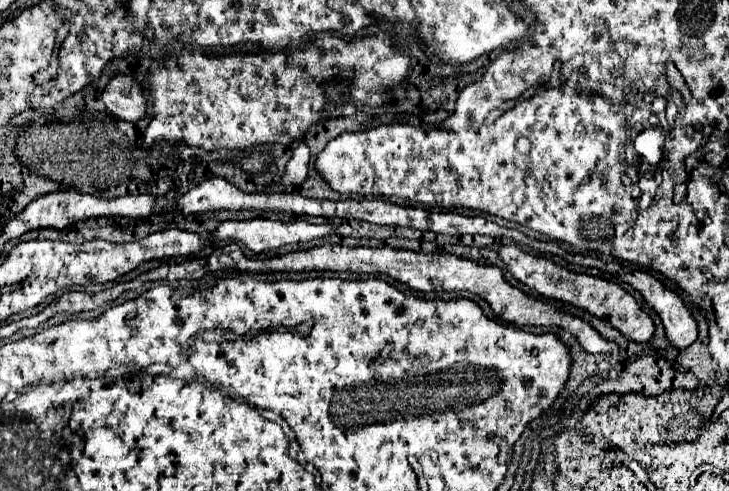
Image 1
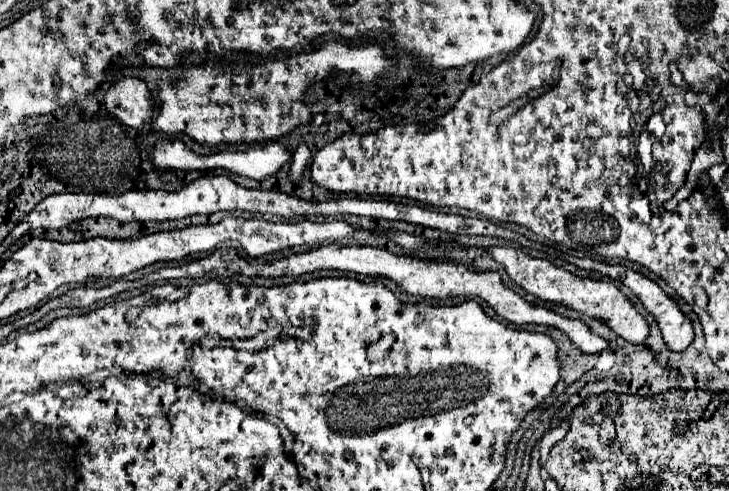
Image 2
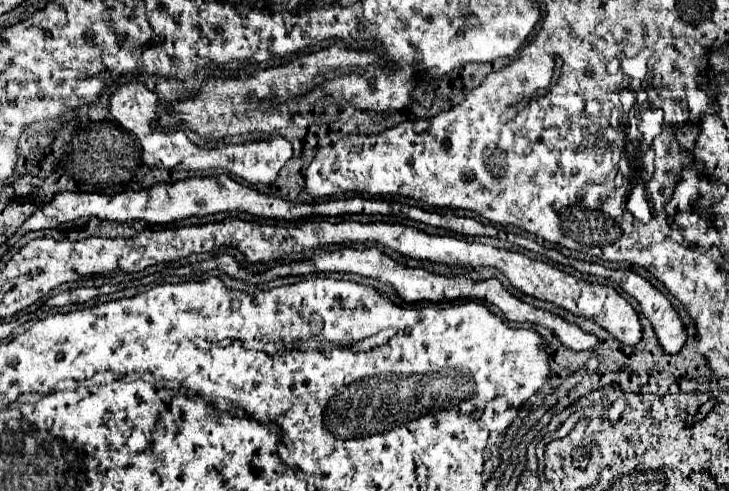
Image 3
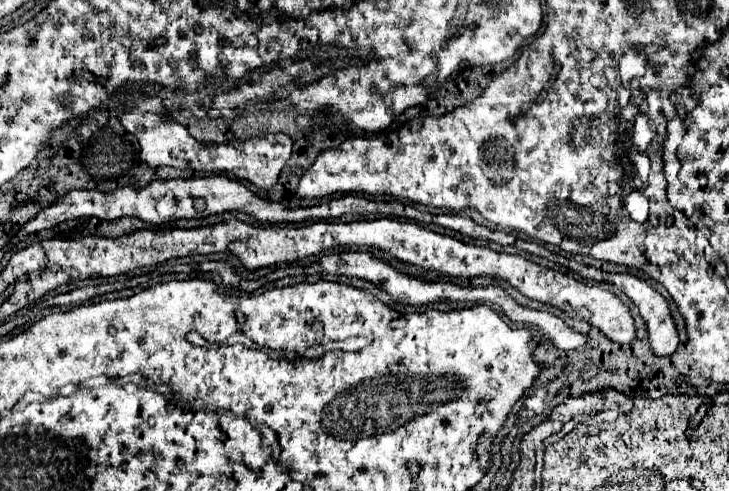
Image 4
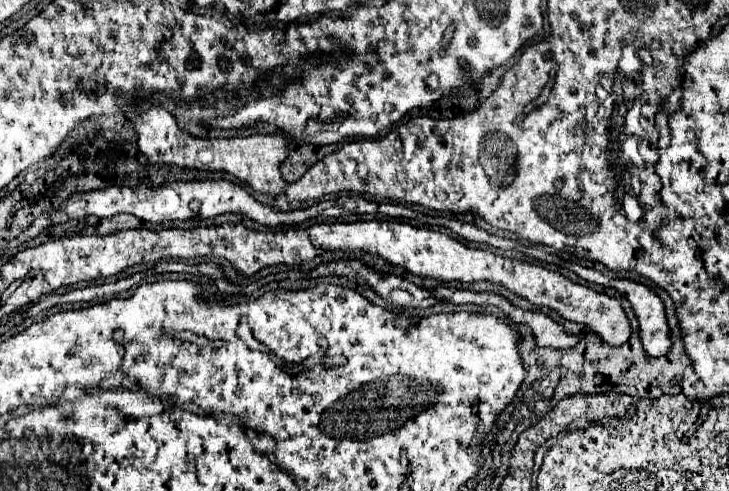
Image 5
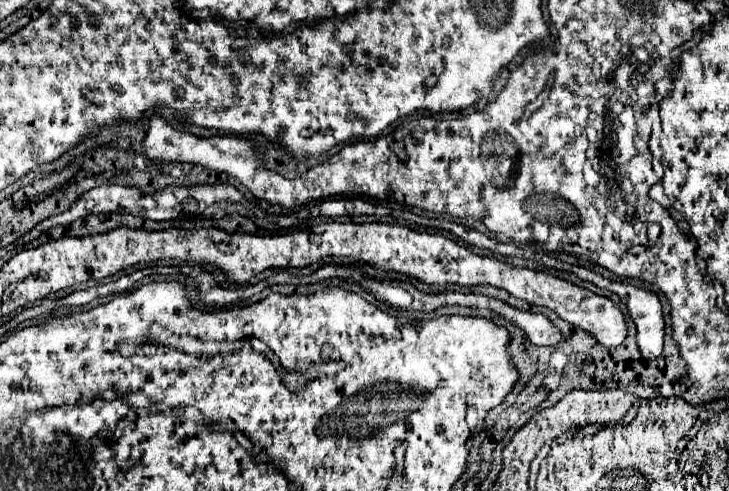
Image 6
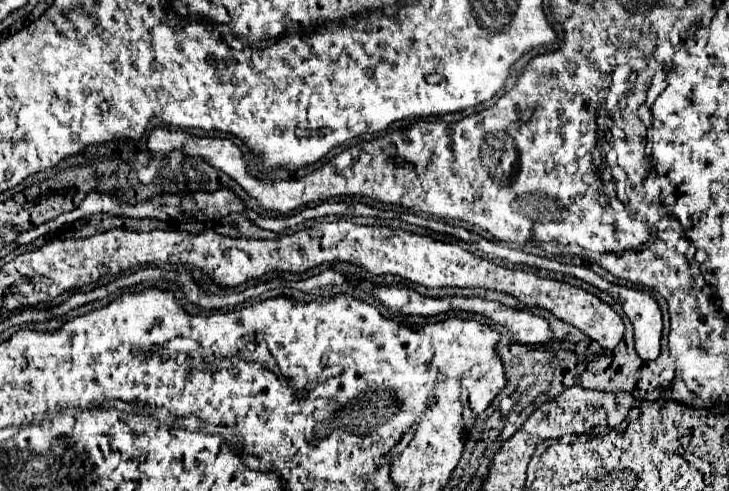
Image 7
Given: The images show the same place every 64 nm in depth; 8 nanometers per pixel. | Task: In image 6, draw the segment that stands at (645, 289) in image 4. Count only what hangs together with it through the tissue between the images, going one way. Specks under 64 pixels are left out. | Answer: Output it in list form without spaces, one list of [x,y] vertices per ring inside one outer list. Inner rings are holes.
[[[576,266],[574,268],[576,276],[586,280],[586,282],[592,282],[600,288],[606,288],[614,294],[618,294],[618,298],[626,304],[628,312],[630,312],[630,318],[634,320],[636,328],[638,328],[638,334],[636,334],[636,342],[638,342],[638,348],[642,352],[642,358],[644,360],[652,360],[652,358],[658,358],[662,354],[662,346],[664,346],[664,318],[662,318],[662,306],[660,306],[660,300],[656,294],[648,292],[648,290],[642,290],[642,288],[636,288],[632,284],[626,284],[626,282],[612,282],[612,280],[606,280],[602,278],[600,274],[588,270],[588,268],[580,268]]]

